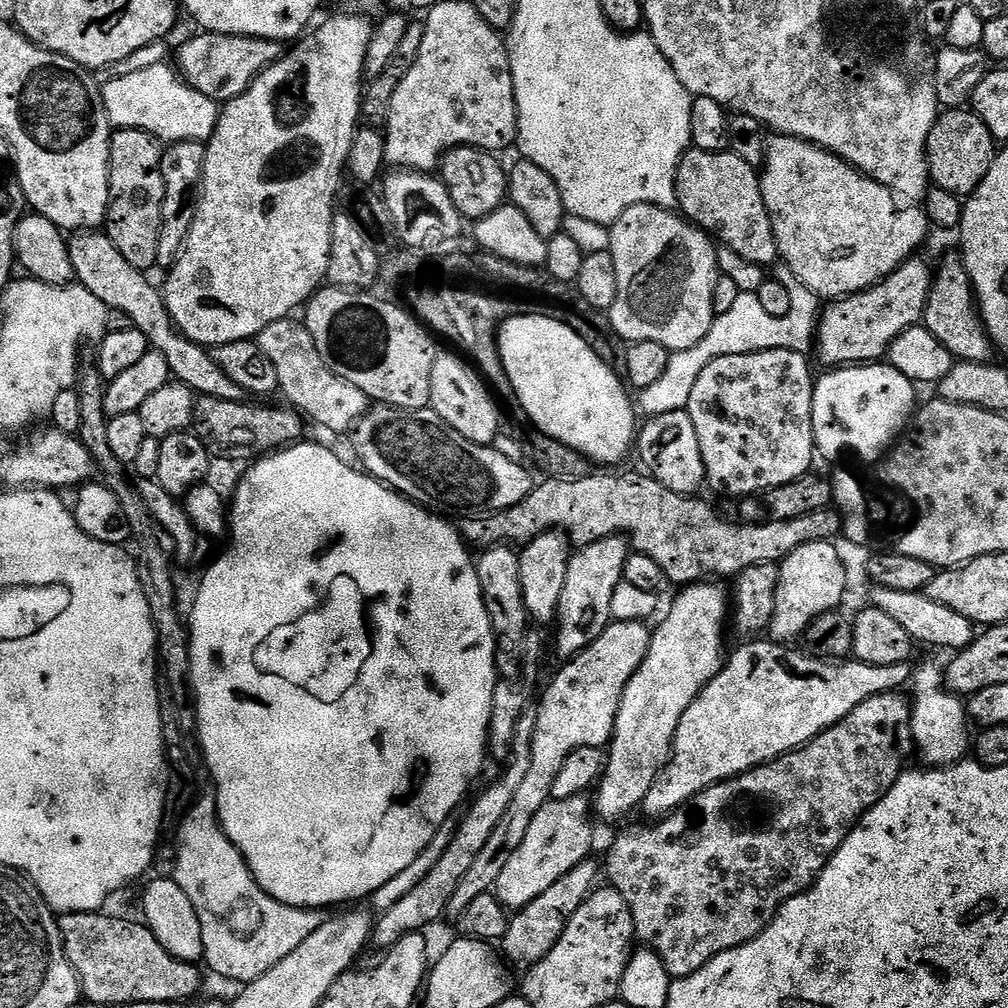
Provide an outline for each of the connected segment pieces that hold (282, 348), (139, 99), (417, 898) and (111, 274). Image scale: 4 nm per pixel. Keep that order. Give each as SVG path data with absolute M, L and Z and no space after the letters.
M299 319L270 322L270 326L260 332L258 343L262 354L266 354L266 358L274 362L274 370L278 370L279 395L284 395L288 399L285 401L311 423L313 420L321 424L328 432L347 433L368 411L368 396L328 369L314 346L314 338L310 338L310 330Z
M167 63L114 78L114 82L103 85L102 91L106 114L113 129L146 130L168 144L187 140L206 142L214 134L220 120L217 101L206 98L206 94L191 88L178 75L177 69Z
M520 758L517 764L509 766L508 773L501 780L494 781L489 788L484 788L477 794L476 801L465 810L460 825L458 823L455 825L450 846L446 846L442 858L438 858L438 862L432 867L430 874L426 874L426 878L422 878L422 882L418 882L418 886L414 886L414 890L410 890L410 894L406 894L406 898L402 898L402 902L394 902L394 906L390 906L390 910L379 913L370 939L372 948L373 946L380 948L379 950L392 948L406 934L427 929L427 924L432 924L440 915L442 917L445 915L458 882L466 875L466 870L470 870L474 858L478 858L478 854L482 854L482 846L486 846L486 842L490 842L490 834L502 820L502 814L510 806L522 778L527 773L528 761Z
M100 230L77 231L68 241L68 249L70 262L74 262L76 280L80 285L90 290L90 294L94 294L94 298L98 298L107 308L123 310L129 316L132 326L146 334L149 345L155 352L166 358L169 373L179 383L190 386L193 392L210 398L239 401L245 399L246 393L242 386L238 386L238 382L230 382L230 378L222 374L222 366L214 362L211 351L178 331L176 323L170 318L163 291L157 285L155 288L147 280L149 277L145 273L130 266L130 262L122 258L118 246L110 242L107 234Z

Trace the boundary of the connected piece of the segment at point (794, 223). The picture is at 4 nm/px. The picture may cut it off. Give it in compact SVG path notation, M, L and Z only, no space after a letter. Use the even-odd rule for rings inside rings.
M776 134L769 139L768 153L764 156L764 166L760 176L760 189L762 190L762 198L766 202L766 210L770 214L774 226L774 234L780 251L779 259L784 260L783 263L790 270L794 270L794 274L798 274L798 282L806 285L817 298L824 302L841 300L843 296L853 296L859 292L865 292L866 289L874 287L879 280L885 280L890 273L898 270L901 264L905 264L917 255L916 247L927 238L928 232L930 233L928 216L923 207L904 206L908 208L900 209L896 205L898 197L895 192L890 191L889 188L878 182L874 182L869 176L863 176L853 164L846 163L845 160L834 155L833 152L827 152L826 149L818 147L817 144L811 144L793 136Z

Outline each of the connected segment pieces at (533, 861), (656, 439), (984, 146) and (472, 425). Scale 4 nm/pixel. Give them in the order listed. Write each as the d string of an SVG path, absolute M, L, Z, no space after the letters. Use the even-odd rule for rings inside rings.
M584 794L565 800L549 799L547 804L543 804L530 821L522 846L510 854L506 866L502 866L502 874L498 874L494 895L502 907L509 910L524 908L532 899L545 894L568 871L593 855L592 824L588 821L588 812L590 816L590 800Z
M671 412L658 414L647 421L648 425L638 432L638 448L640 444L640 460L645 464L647 475L654 477L666 490L674 490L674 494L696 496L699 488L705 487L704 463L702 462L702 446L698 446L698 433L694 430L694 422L690 422L690 414Z
M967 107L941 111L930 130L926 153L931 183L942 190L950 190L950 194L967 198L978 190L982 178L990 174L997 151L997 140L976 112Z
M437 355L434 370L430 374L430 394L432 395L430 407L449 426L458 430L458 434L462 438L475 444L491 445L502 432L502 428L500 428L501 409L490 388L480 381L479 374L475 372L477 369L467 359L464 360L459 360L456 356Z

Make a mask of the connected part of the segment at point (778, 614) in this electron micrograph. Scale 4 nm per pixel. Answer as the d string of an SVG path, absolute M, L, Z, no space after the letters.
M826 540L810 542L806 546L798 546L794 554L780 561L776 605L770 625L770 636L773 641L799 641L810 622L814 622L814 618L837 611L841 607L844 591L848 588L848 568L844 565L836 546L835 543Z

